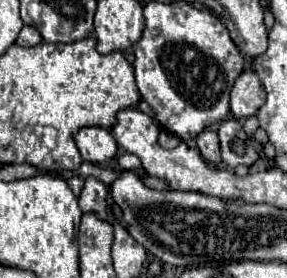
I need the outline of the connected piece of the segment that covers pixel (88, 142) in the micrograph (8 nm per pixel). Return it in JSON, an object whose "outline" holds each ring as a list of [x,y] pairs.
{"outline":[[[97,126],[81,128],[79,134],[75,136],[75,142],[85,162],[101,164],[117,156],[117,142],[113,134],[105,128],[97,128]]]}

